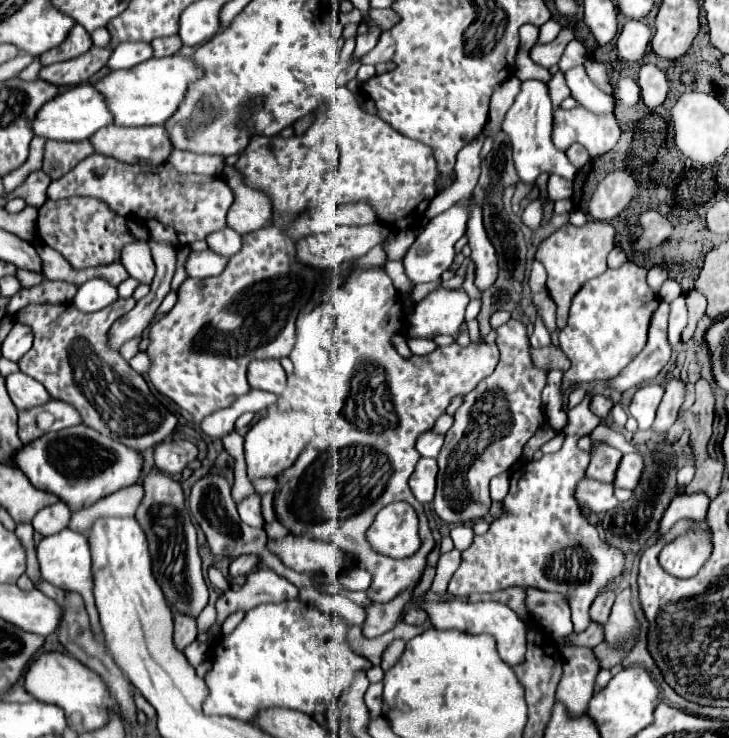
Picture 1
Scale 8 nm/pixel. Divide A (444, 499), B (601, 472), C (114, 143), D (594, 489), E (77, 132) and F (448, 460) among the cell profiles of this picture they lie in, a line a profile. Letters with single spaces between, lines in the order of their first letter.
A F
B
C
D
E

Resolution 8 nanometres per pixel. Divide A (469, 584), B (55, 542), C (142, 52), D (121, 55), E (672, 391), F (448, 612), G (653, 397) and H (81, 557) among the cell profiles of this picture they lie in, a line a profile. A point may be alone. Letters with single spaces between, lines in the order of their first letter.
A
B H
C D
E
F
G

